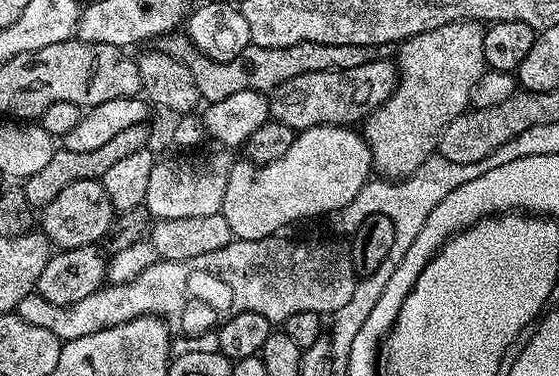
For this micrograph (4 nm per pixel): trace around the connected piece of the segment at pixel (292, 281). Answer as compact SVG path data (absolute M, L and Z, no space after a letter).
M275 236L272 238L261 238L260 240L244 240L239 238L233 242L228 243L224 248L220 248L220 252L208 252L205 256L192 256L192 260L176 260L175 262L163 262L161 260L155 261L150 267L144 269L135 279L128 283L120 283L118 285L108 284L101 290L92 292L92 296L84 296L84 300L73 302L67 306L53 306L48 304L48 300L44 300L44 296L40 296L37 292L24 296L24 300L20 300L17 313L24 320L28 320L28 324L36 324L36 328L48 328L56 335L57 338L62 339L63 342L71 342L80 336L88 336L97 330L103 330L109 326L116 324L124 324L131 322L133 318L160 318L167 326L177 328L182 326L185 322L195 322L195 327L202 328L210 317L218 318L217 320L225 320L231 318L233 314L240 312L260 312L260 316L264 316L272 324L284 324L288 320L288 316L296 316L296 312L316 312L323 316L333 315L340 308L344 308L344 304L348 304L348 300L352 300L354 289L356 288L359 277L354 272L354 265L350 259L349 249L345 245L342 246L338 242L297 242L294 238L282 238L286 236Z

